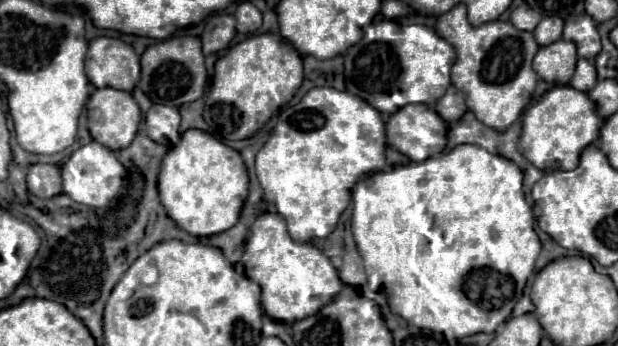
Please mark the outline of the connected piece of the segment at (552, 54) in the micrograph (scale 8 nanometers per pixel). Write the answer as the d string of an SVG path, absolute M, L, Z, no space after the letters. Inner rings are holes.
M556 41L540 47L534 57L534 71L540 79L552 85L568 85L576 67L576 47L570 41Z

